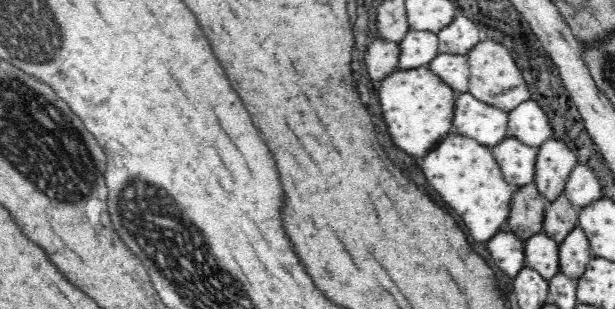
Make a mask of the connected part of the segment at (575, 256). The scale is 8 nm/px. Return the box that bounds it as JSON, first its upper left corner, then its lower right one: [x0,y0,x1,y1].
[559,226,594,283]

